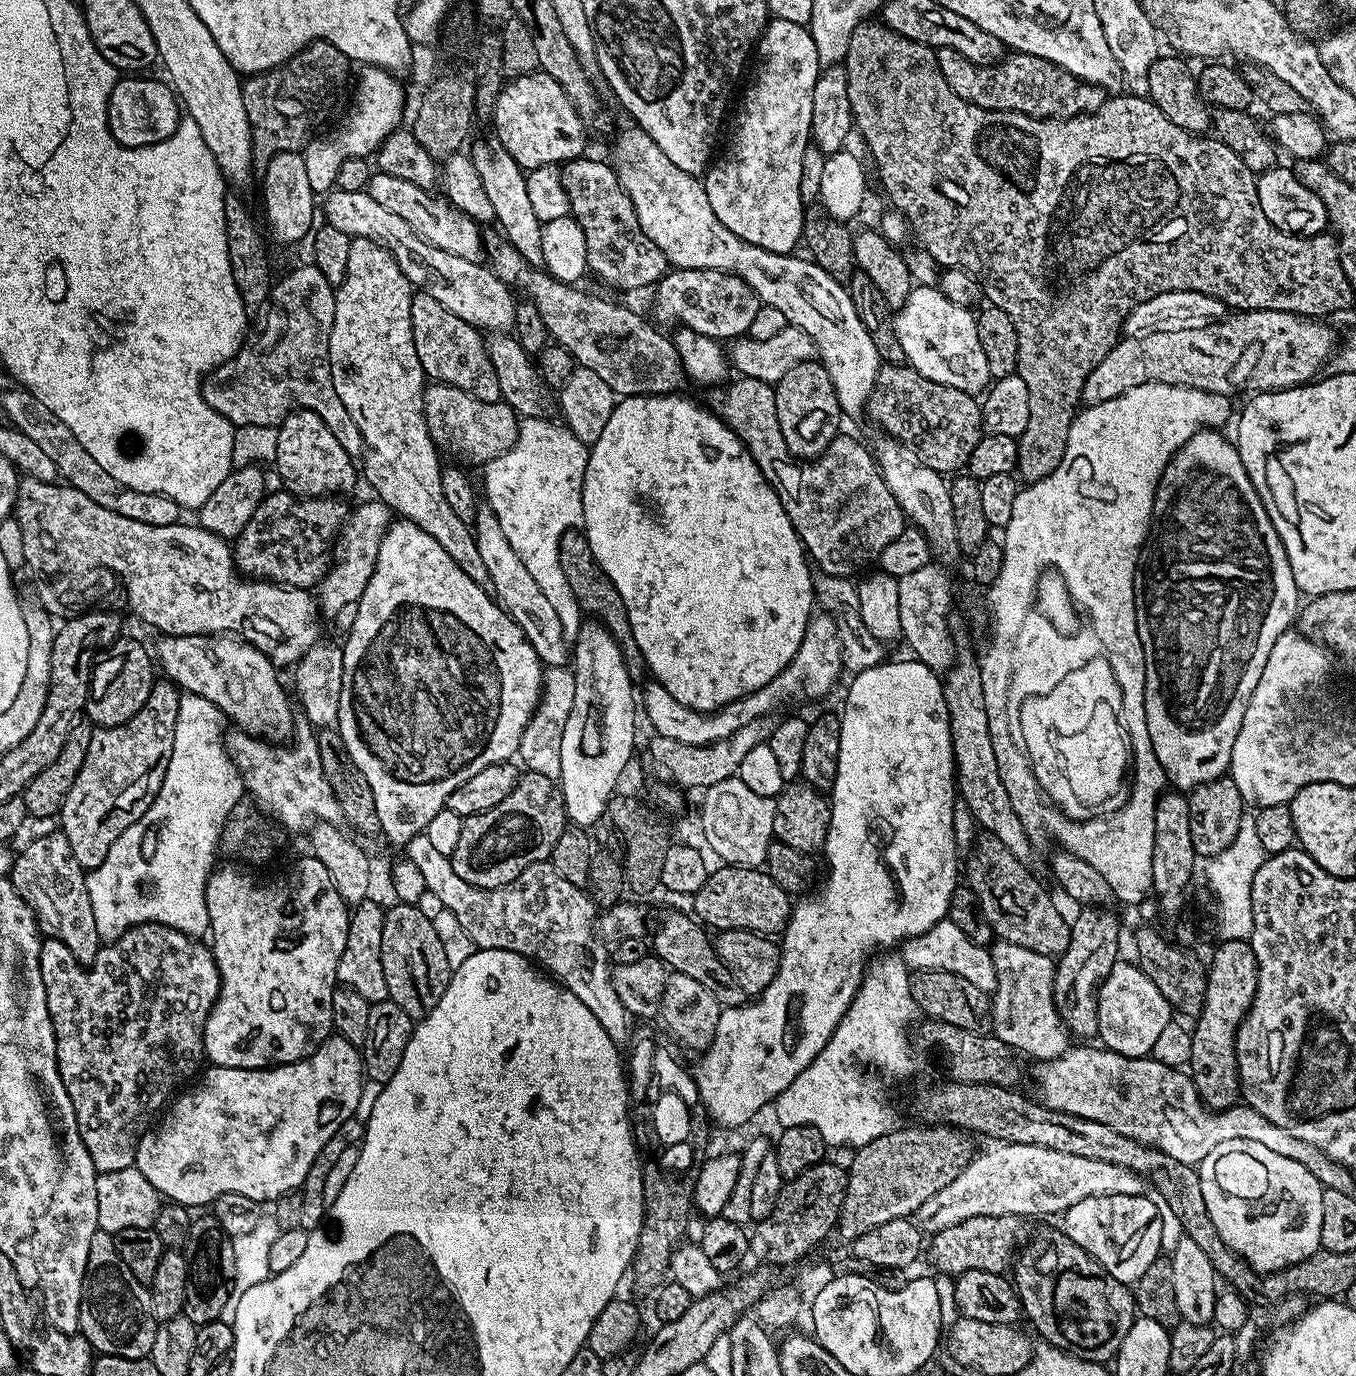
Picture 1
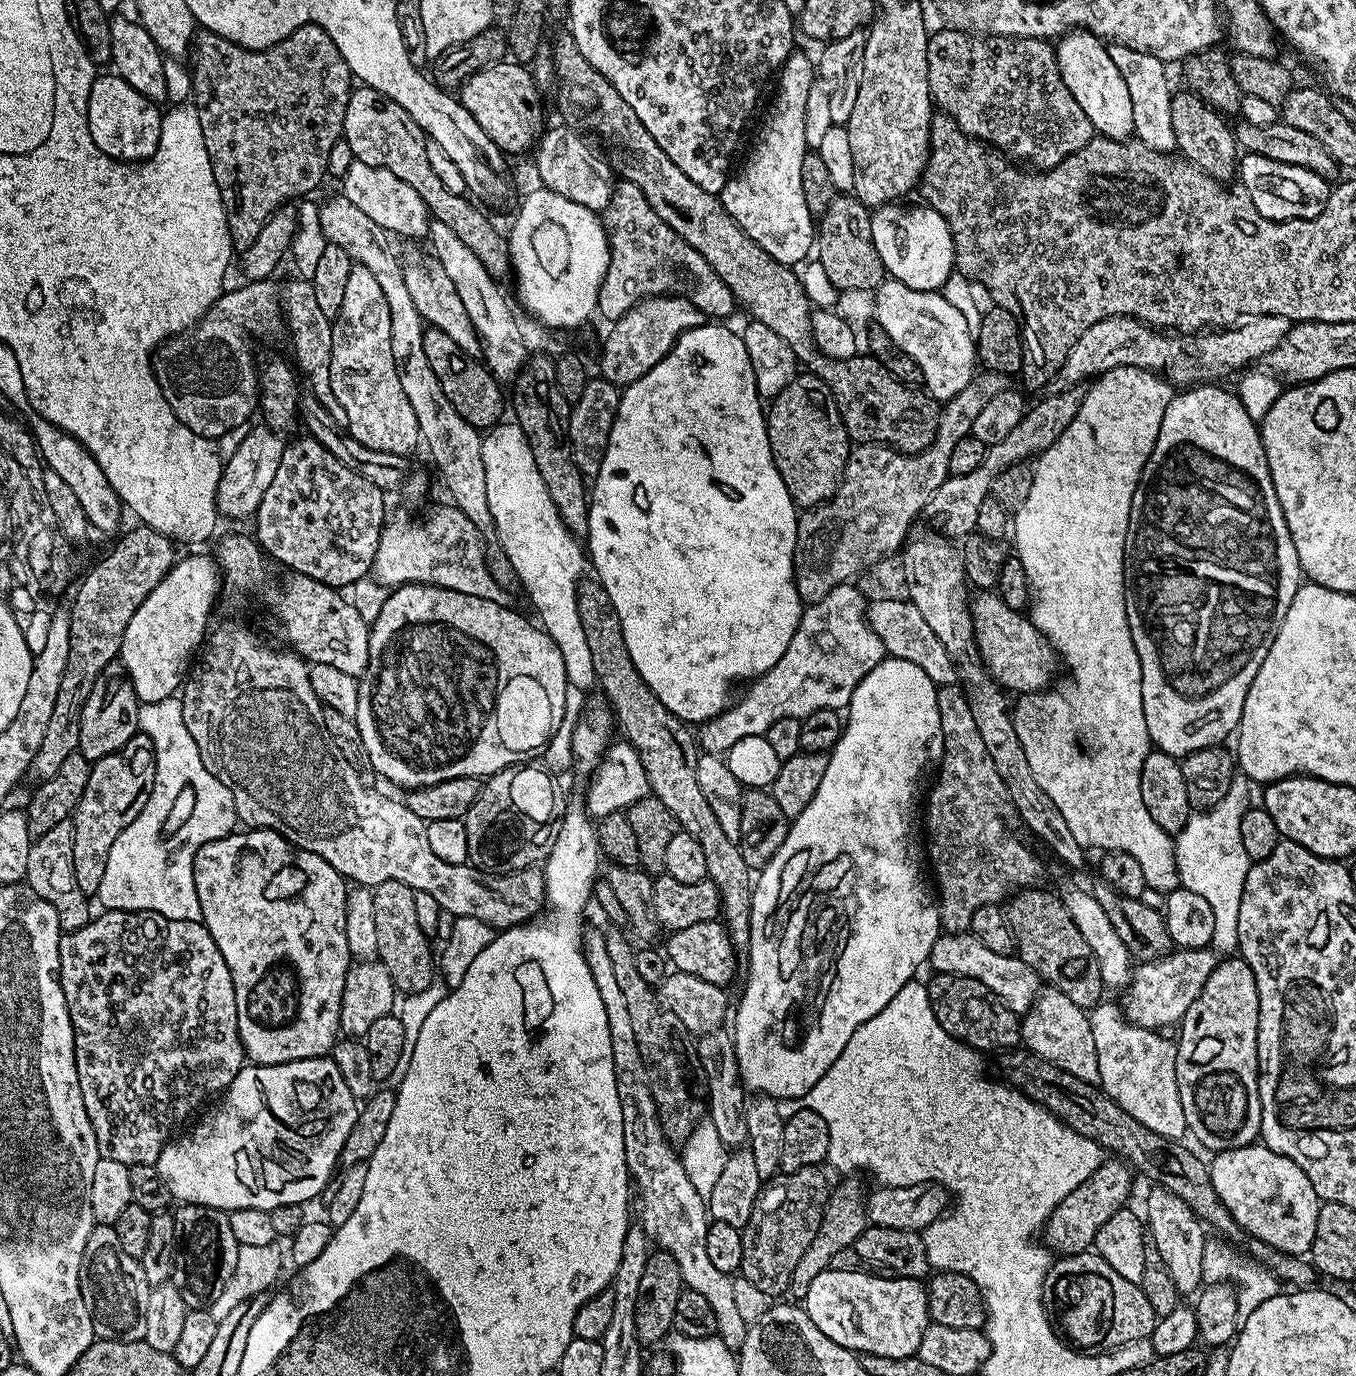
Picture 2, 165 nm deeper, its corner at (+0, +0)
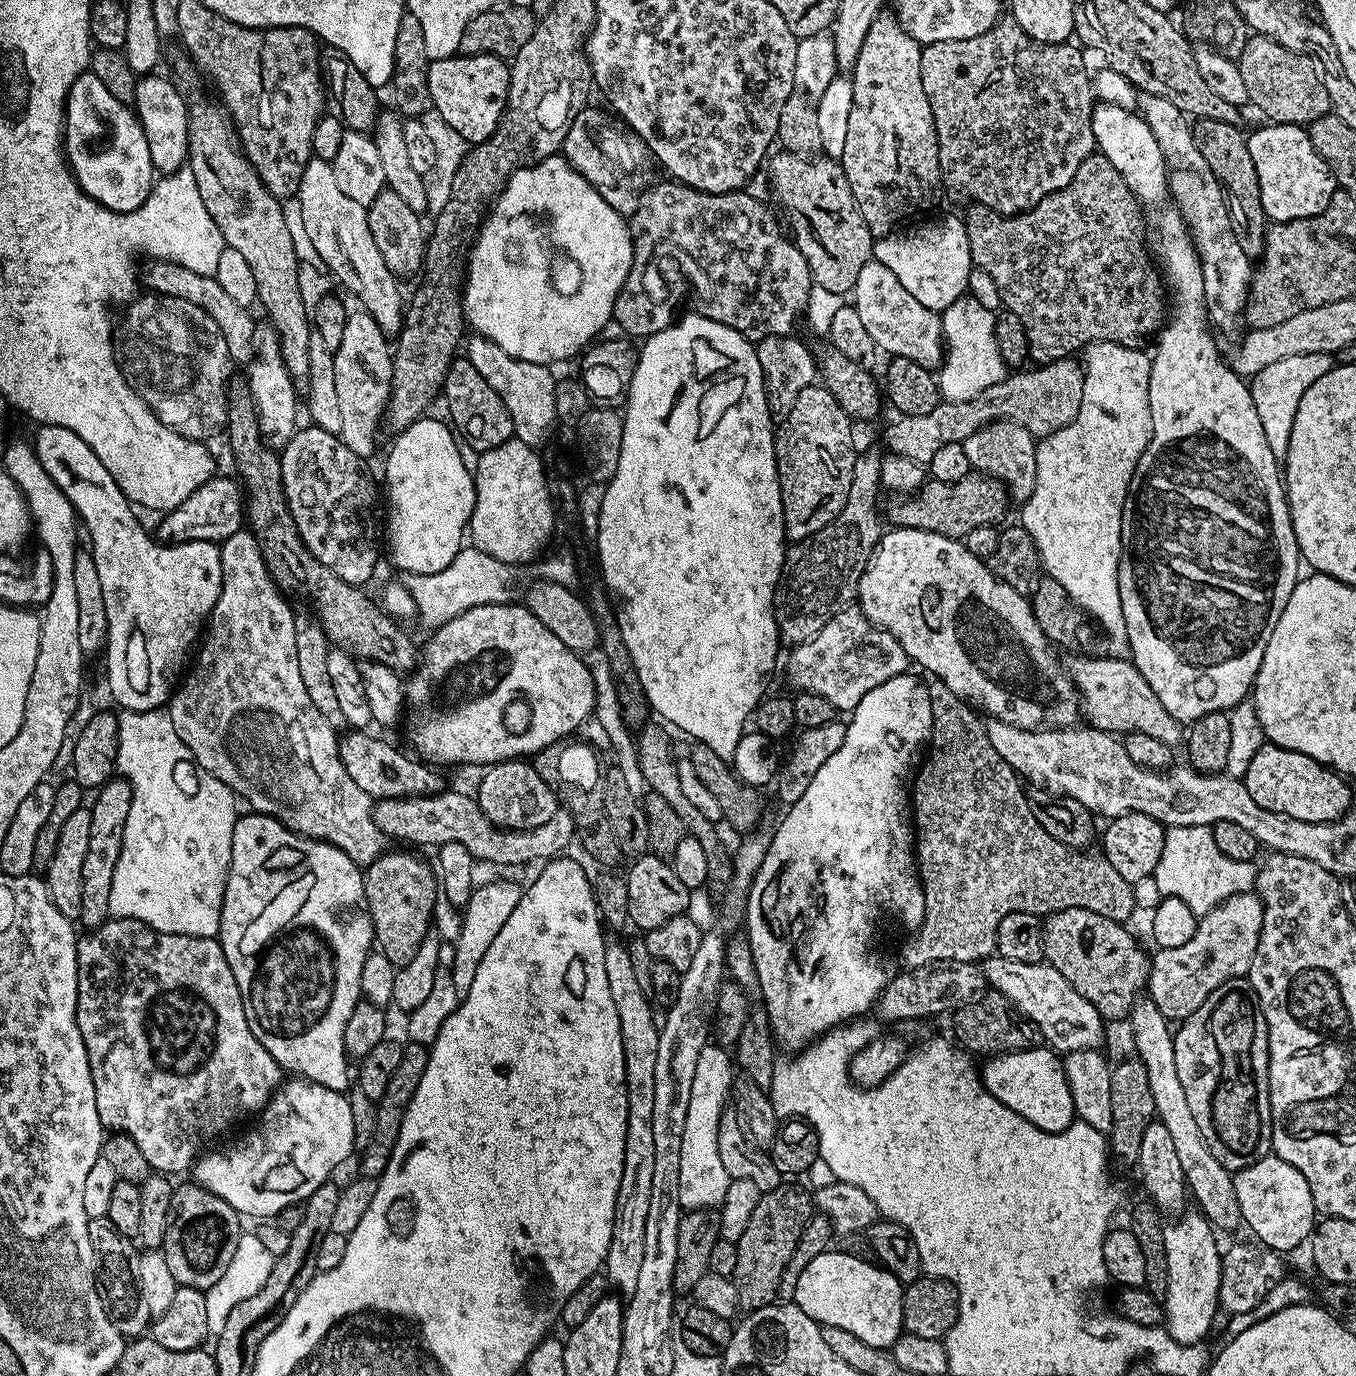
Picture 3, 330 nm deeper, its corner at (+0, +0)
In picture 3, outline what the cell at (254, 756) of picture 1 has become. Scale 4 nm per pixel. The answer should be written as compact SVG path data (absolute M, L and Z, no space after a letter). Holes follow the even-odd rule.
M241 530L230 534L230 538L226 538L220 544L220 557L222 558L222 590L218 594L218 602L207 621L206 635L199 645L199 648L201 647L200 657L196 660L196 669L192 673L189 671L183 677L182 683L173 691L170 703L166 708L168 717L174 722L174 730L178 730L178 738L182 738L182 742L186 742L190 754L194 754L196 761L207 772L214 774L214 778L218 778L228 789L236 793L237 797L242 798L243 803L245 800L252 807L249 809L253 813L281 820L291 832L296 832L299 836L307 836L309 840L321 840L327 844L338 846L355 864L370 865L386 851L390 840L374 822L372 797L366 794L366 790L362 790L354 783L354 778L350 778L350 774L346 774L346 766L342 766L337 729L333 728L330 722L326 722L326 718L322 718L322 714L318 714L318 706L314 706L314 702L310 702L310 694L306 694L306 685L303 684L302 674L298 670L294 608L284 601L285 593L277 588L272 580L252 531Z

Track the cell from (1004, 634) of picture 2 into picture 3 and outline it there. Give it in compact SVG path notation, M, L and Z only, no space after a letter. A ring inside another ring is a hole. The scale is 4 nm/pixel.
M1107 654L1100 656L1072 656L1066 660L1066 671L1077 693L1082 697L1082 712L1087 723L1113 734L1141 732L1158 738L1158 742L1176 746L1182 740L1182 724L1162 706L1152 684L1138 671L1135 663L1128 658L1115 658Z

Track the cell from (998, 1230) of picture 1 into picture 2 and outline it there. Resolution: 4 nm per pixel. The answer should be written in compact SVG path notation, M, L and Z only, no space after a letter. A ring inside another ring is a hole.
M1108 1158L1050 1214L1042 1229L1042 1240L1053 1253L1076 1256L1079 1252L1089 1251L1095 1245L1098 1230L1110 1220L1115 1212L1121 1211L1132 1192L1133 1169L1123 1159Z

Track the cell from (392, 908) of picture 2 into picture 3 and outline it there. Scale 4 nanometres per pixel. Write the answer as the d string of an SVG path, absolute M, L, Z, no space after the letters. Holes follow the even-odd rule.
M384 851L375 862L367 865L364 872L364 893L366 894L366 902L372 919L372 935L375 947L397 969L404 968L406 962L413 960L414 954L418 954L418 946L422 946L422 942L430 930L431 924L428 923L431 922L432 911L436 908L436 896L438 900L438 877L433 865L429 861L427 864L422 857L415 856L412 853L415 851L392 851Z

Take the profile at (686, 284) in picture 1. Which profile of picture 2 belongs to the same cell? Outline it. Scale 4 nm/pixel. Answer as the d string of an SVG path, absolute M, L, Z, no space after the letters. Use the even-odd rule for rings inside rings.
M676 295L647 296L645 300L638 301L629 312L622 314L622 318L614 321L600 348L599 375L603 380L621 390L638 382L642 374L658 366L658 362L668 356L683 332L694 330L699 324L705 323L706 317L701 312L700 305L693 304L687 295Z

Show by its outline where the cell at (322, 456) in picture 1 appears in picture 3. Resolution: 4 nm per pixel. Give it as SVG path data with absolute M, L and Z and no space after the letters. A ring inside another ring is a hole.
M152 260L142 268L142 284L145 289L162 296L177 296L186 302L194 302L214 322L218 322L218 330L224 339L224 348L228 351L228 359L236 366L247 366L256 358L258 351L258 331L256 332L256 320L248 313L248 308L243 299L226 294L222 286L218 286L215 276L206 274L194 274L194 270L186 270L186 266L175 264L169 260Z

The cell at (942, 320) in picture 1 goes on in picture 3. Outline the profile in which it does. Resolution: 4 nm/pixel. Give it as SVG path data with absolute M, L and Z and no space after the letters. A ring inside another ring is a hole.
M874 258L862 266L862 274L858 274L855 296L854 307L881 353L888 352L889 357L910 358L910 362L918 362L929 370L939 369L946 351L941 313L922 306L922 302L918 302L918 298L894 278L894 273Z

